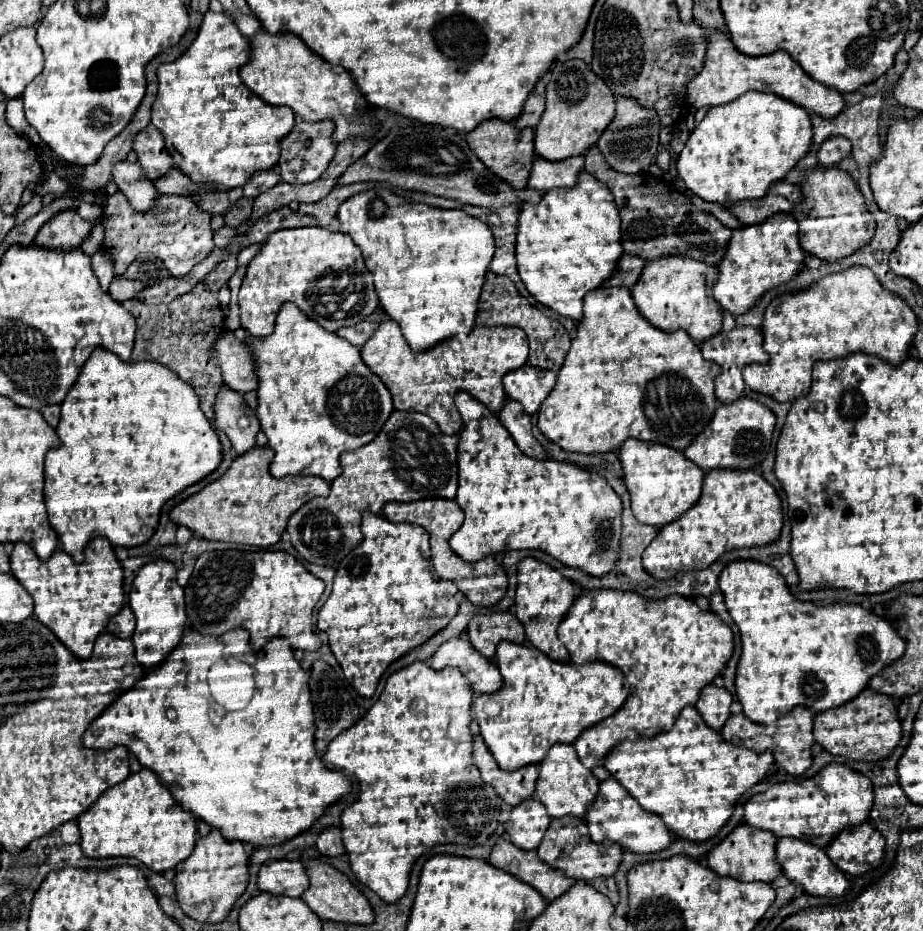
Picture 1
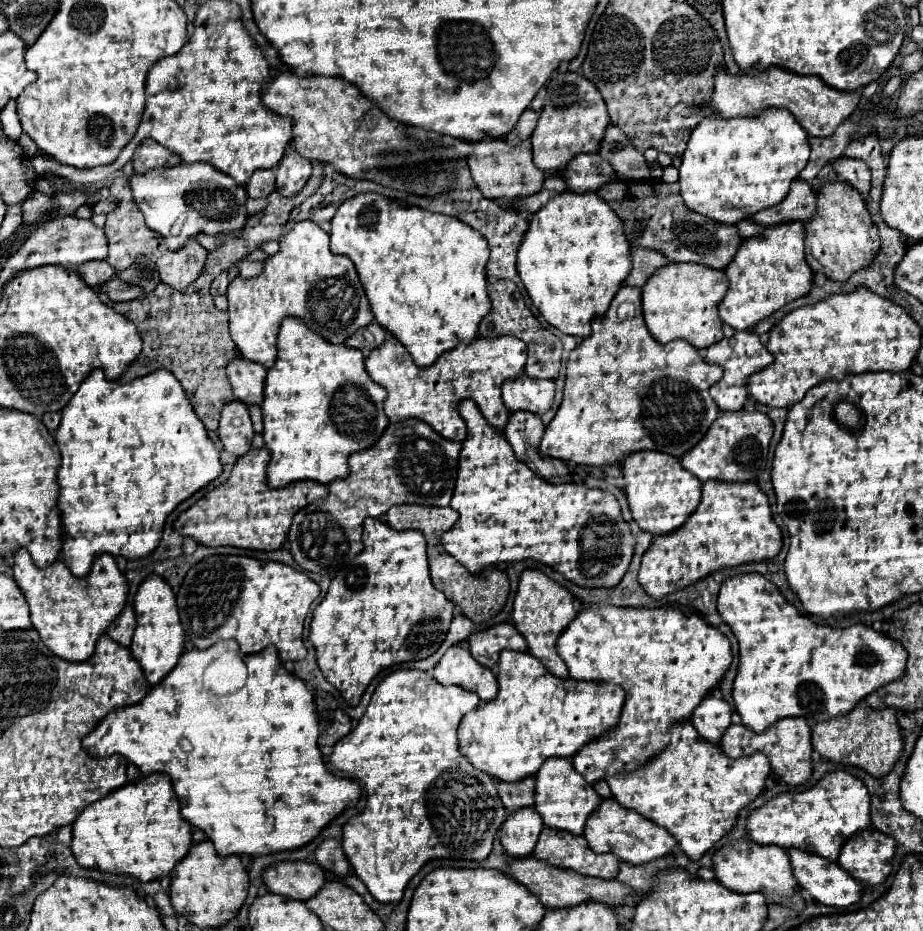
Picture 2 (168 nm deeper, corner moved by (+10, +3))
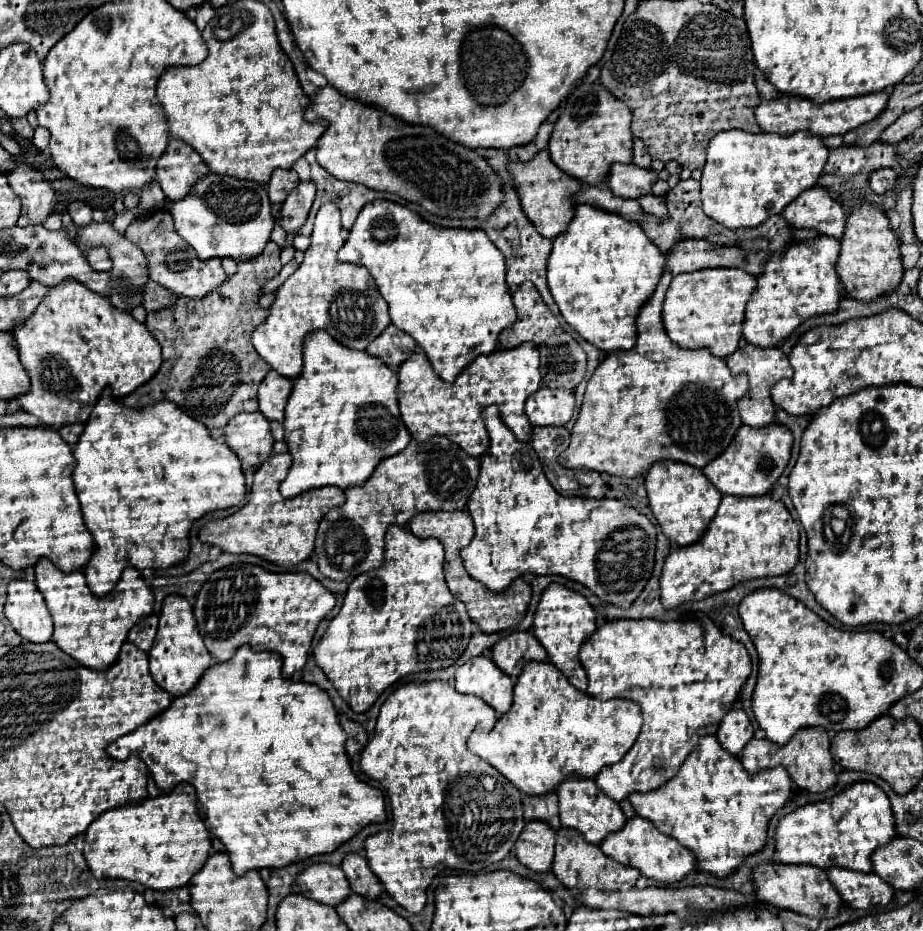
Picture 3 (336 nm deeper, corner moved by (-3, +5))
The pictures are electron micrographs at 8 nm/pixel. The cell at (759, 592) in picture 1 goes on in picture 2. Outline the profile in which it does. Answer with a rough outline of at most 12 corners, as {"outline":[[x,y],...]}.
{"outline":[[763,574],[721,584],[733,702],[763,732],[823,722],[897,680],[907,652],[815,624]]}

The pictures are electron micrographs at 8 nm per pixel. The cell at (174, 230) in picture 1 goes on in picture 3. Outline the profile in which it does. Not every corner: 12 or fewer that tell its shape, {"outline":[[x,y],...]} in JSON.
{"outline":[[172,214],[132,222],[150,278],[174,294],[204,298],[226,280],[176,234]]}

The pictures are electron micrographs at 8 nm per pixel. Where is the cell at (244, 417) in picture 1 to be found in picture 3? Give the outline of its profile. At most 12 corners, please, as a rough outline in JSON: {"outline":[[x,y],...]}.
{"outline":[[260,412],[230,418],[224,440],[252,468],[270,458],[270,422]]}

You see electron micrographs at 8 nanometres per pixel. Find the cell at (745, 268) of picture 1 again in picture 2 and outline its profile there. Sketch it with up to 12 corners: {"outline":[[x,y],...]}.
{"outline":[[801,222],[741,242],[719,316],[749,330],[809,292]]}

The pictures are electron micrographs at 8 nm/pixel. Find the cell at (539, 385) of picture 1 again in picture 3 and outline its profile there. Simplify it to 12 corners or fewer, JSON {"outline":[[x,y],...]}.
{"outline":[[542,388],[526,402],[532,426],[566,426],[574,394]]}

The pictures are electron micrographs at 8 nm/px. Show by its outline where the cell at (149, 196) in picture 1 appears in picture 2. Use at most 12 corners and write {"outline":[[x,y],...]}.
{"outline":[[209,164],[133,174],[145,224],[179,248],[241,232],[247,192]]}

